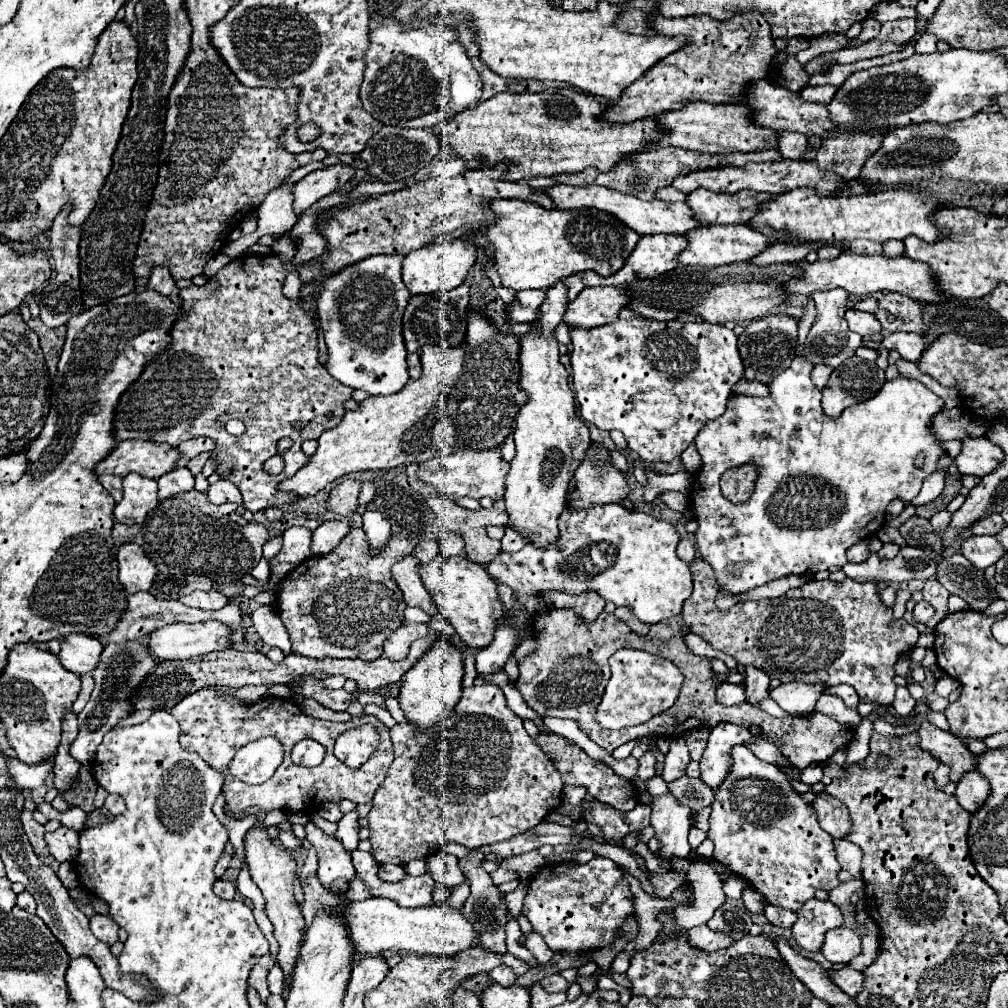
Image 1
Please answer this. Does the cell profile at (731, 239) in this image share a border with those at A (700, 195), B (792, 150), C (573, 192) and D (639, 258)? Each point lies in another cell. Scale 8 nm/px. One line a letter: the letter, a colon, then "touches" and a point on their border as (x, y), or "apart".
A: touches (724, 224)
B: apart
C: touches (692, 229)
D: touches (683, 250)

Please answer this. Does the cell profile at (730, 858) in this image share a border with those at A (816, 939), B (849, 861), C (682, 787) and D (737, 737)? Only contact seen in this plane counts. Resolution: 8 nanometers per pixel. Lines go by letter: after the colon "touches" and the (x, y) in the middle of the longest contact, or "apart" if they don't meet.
A: touches (805, 902)
B: touches (835, 854)
C: touches (712, 797)
D: touches (729, 764)

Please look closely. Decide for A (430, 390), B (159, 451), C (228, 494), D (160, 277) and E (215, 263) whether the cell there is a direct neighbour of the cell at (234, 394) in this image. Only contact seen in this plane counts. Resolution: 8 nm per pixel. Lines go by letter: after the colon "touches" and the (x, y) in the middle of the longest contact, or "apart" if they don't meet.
A: touches (290, 477)
B: touches (149, 441)
C: touches (236, 486)
D: touches (180, 297)
E: touches (219, 269)

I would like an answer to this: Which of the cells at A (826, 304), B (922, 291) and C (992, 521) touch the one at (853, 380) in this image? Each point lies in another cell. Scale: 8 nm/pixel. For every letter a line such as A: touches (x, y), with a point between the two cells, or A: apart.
A: touches (843, 361)
B: apart
C: apart

